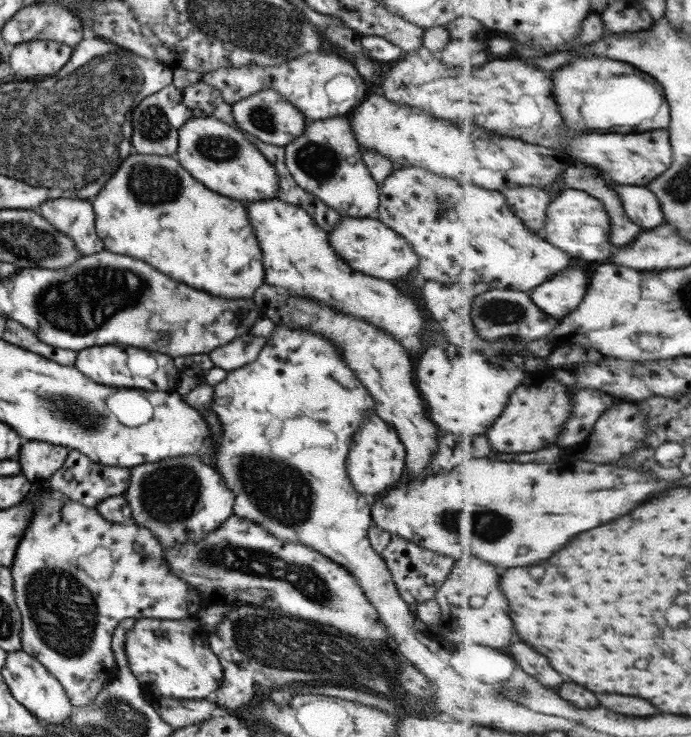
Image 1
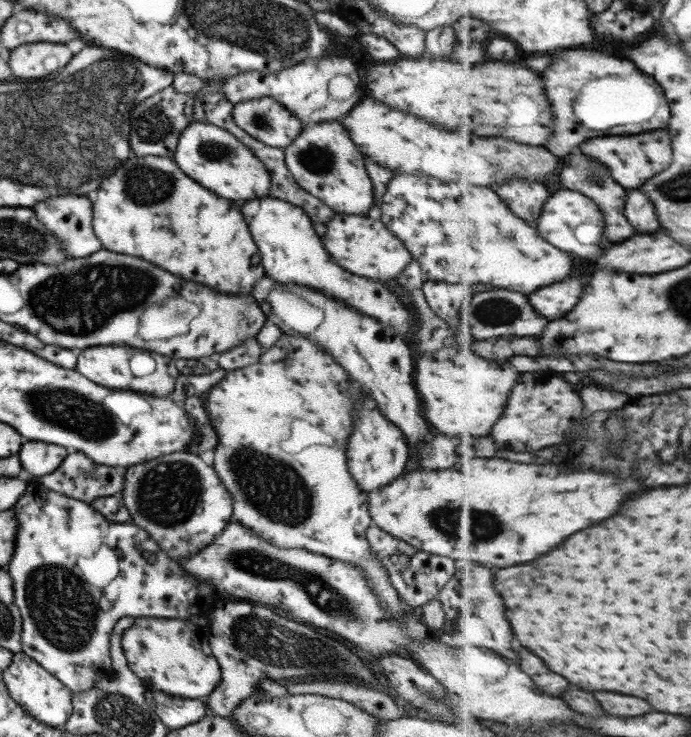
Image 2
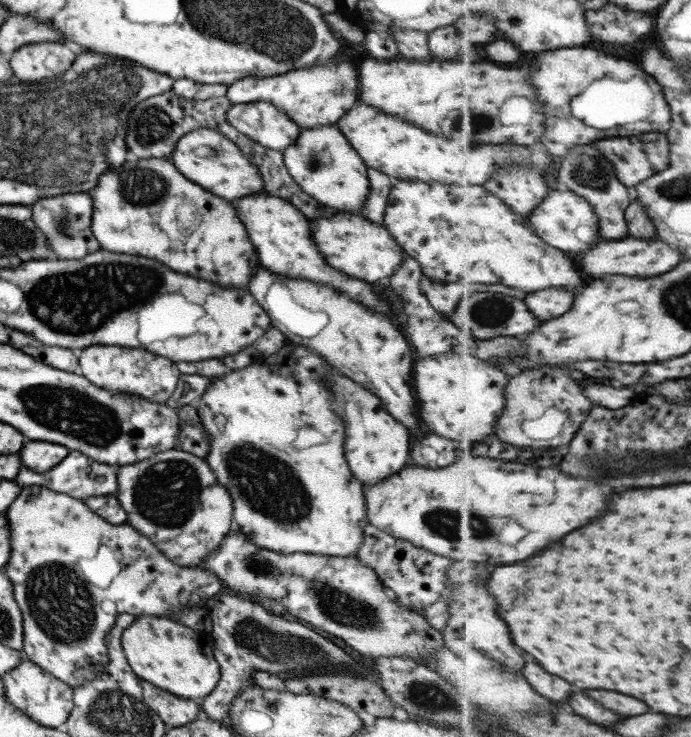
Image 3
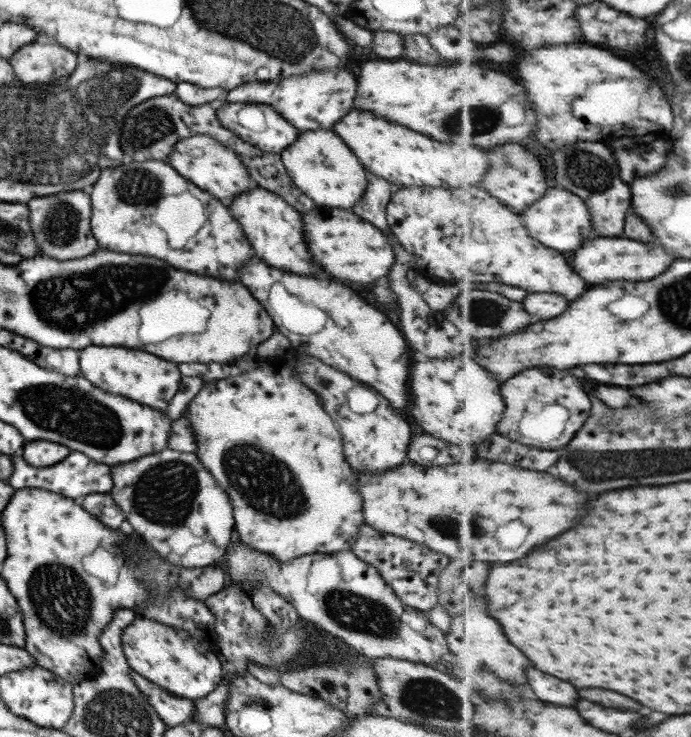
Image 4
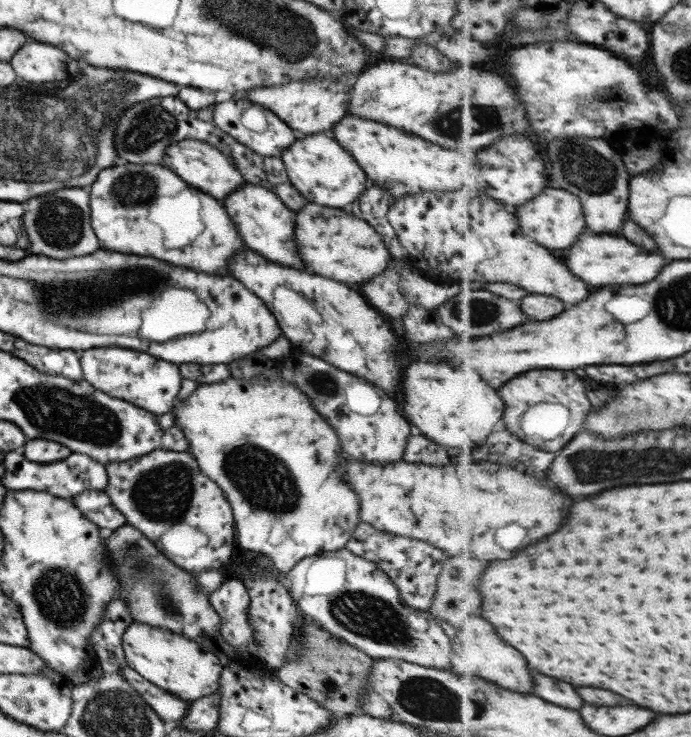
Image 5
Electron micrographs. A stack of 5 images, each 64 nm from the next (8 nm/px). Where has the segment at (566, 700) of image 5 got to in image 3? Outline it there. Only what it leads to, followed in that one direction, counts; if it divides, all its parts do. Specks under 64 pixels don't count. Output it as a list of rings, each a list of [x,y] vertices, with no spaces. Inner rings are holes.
[[[533,658],[525,664],[523,674],[529,679],[529,683],[533,684],[533,690],[547,696],[547,698],[551,698],[551,700],[567,700],[573,694],[573,686],[567,680],[549,674]]]

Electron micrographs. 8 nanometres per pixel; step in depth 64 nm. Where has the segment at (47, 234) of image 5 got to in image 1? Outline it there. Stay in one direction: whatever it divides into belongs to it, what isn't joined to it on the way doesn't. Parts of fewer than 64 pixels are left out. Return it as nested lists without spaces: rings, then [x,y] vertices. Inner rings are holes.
[[[77,198],[46,200],[37,206],[36,212],[55,230],[73,239],[73,247],[81,256],[95,254],[104,249],[95,232],[90,201]]]

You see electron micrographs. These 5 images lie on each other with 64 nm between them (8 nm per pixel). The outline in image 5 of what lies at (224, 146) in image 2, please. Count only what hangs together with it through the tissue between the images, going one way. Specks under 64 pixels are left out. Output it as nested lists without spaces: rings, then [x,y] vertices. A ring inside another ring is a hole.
[[[185,139],[173,143],[173,146],[169,145],[165,148],[165,156],[163,156],[161,164],[175,173],[183,182],[191,184],[197,190],[201,190],[217,200],[227,196],[229,192],[241,188],[241,184],[245,183],[243,177],[239,175],[237,167],[233,167],[233,161],[225,154],[221,154],[217,148],[209,146],[204,140]]]

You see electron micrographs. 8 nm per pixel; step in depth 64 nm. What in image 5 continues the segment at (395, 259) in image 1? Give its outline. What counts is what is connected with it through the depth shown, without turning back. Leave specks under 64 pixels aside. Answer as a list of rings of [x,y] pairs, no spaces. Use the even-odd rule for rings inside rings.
[[[307,204],[295,214],[295,242],[305,266],[319,276],[337,282],[365,282],[381,275],[389,263],[389,251],[381,235],[346,209]]]

